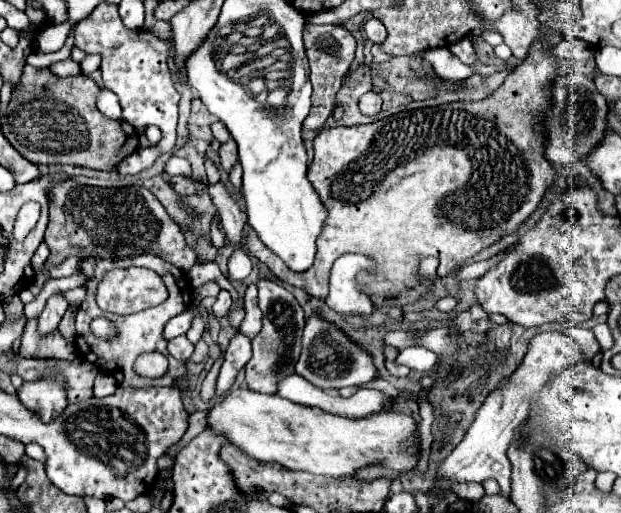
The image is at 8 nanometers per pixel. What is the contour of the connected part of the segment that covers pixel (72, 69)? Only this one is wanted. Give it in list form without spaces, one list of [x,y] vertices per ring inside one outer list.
[[[68,58],[68,60],[52,64],[50,72],[56,74],[56,76],[60,76],[60,78],[66,78],[66,76],[78,76],[78,68],[80,68],[80,64],[74,62],[72,58]]]

